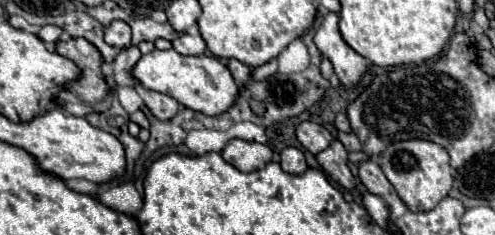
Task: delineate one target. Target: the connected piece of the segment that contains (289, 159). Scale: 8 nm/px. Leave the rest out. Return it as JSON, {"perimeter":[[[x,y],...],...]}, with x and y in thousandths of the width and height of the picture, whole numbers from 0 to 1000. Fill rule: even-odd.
{"perimeter":[[[576,626],[568,643],[568,719],[580,736],[612,736],[620,719],[616,660],[596,626]]]}

